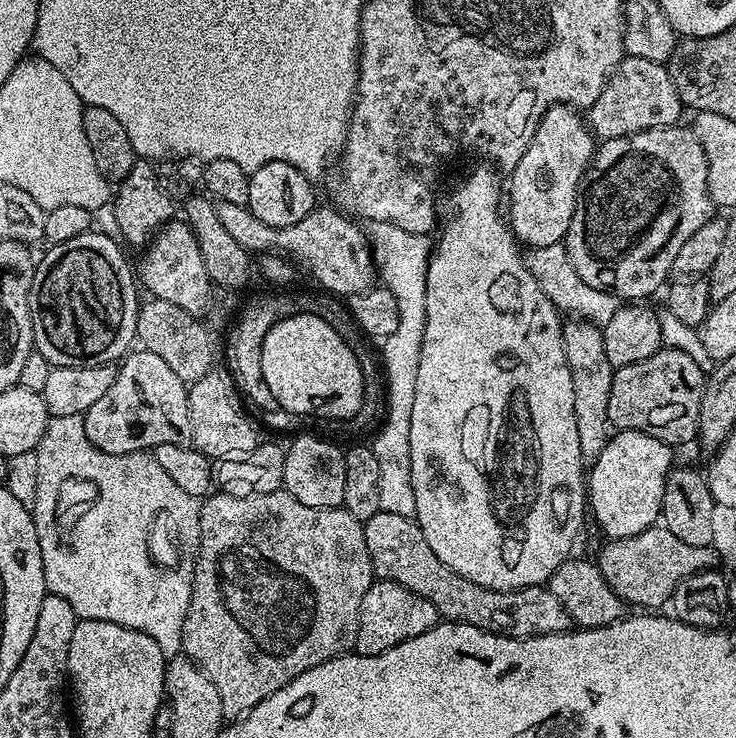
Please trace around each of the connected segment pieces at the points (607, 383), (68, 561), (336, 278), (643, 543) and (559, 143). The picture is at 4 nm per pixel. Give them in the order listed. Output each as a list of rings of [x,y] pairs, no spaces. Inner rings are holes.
[[[572,318],[564,324],[564,349],[570,378],[574,378],[574,422],[578,422],[578,442],[585,461],[591,462],[602,454],[602,446],[606,446],[610,435],[608,407],[614,369],[610,358],[606,358],[603,331],[587,320]]]
[[[79,416],[51,417],[34,459],[36,497],[30,500],[30,511],[38,534],[38,546],[42,550],[42,570],[48,592],[58,598],[66,598],[66,602],[70,602],[70,610],[74,610],[80,620],[118,622],[118,626],[126,626],[154,638],[164,657],[175,657],[181,651],[182,636],[164,636],[164,616],[156,616],[156,603],[162,599],[160,582],[167,578],[186,582],[186,576],[194,574],[194,570],[185,569],[185,563],[196,562],[196,553],[190,550],[190,546],[200,543],[201,501],[177,486],[170,479],[170,474],[158,466],[155,455],[147,451],[106,454],[95,448],[90,438],[86,438],[84,421]],[[116,458],[128,458],[128,464],[114,464]],[[156,508],[160,508],[160,512],[172,512],[172,516],[166,520],[152,520],[152,512],[156,512]],[[80,510],[90,510],[88,518],[92,524],[86,526],[86,530],[80,530]],[[140,530],[144,530],[144,546],[136,542],[140,540]],[[148,569],[157,579],[148,580]]]
[[[225,200],[215,203],[215,214],[230,238],[249,253],[277,252],[289,256],[310,272],[323,291],[340,298],[367,292],[376,282],[375,260],[372,259],[369,237],[365,231],[362,232],[362,226],[357,221],[335,207],[327,207],[317,206],[294,226],[280,228],[266,226],[245,205]]]
[[[653,526],[621,540],[609,539],[598,563],[602,578],[629,605],[641,604],[644,610],[660,610],[671,601],[684,577],[715,569],[718,555],[713,547],[690,546],[670,534],[663,526]]]
[[[570,104],[548,108],[526,154],[506,180],[506,220],[521,245],[554,246],[567,237],[576,213],[582,181],[598,147],[585,117]]]

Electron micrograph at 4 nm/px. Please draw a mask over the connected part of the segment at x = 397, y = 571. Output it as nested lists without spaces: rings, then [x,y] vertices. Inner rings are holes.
[[[381,511],[374,514],[374,518],[363,521],[363,525],[373,577],[398,582],[398,586],[414,590],[414,594],[431,602],[445,621],[478,626],[487,632],[497,632],[500,636],[513,636],[519,640],[527,636],[558,634],[573,627],[566,606],[554,598],[551,587],[517,588],[514,592],[490,590],[450,570],[450,566],[446,566],[446,562],[430,550],[430,542],[426,542],[413,517]]]

